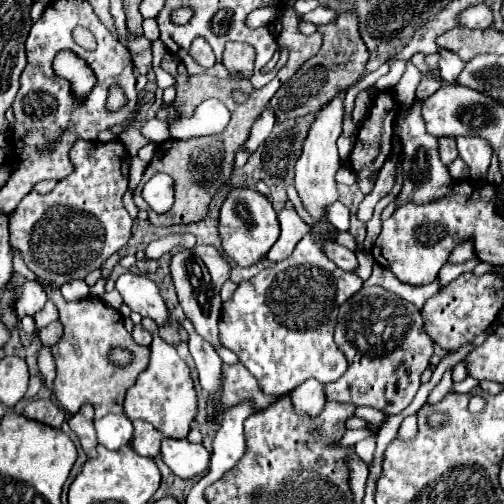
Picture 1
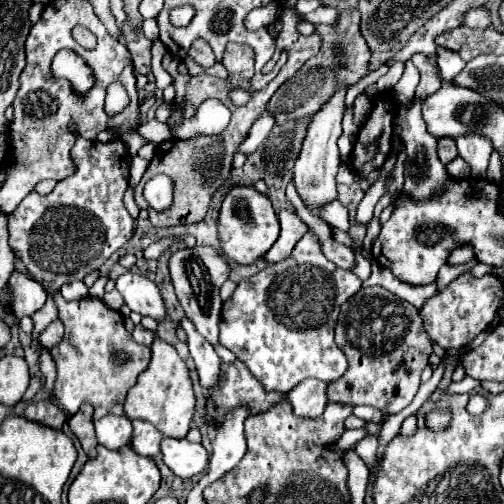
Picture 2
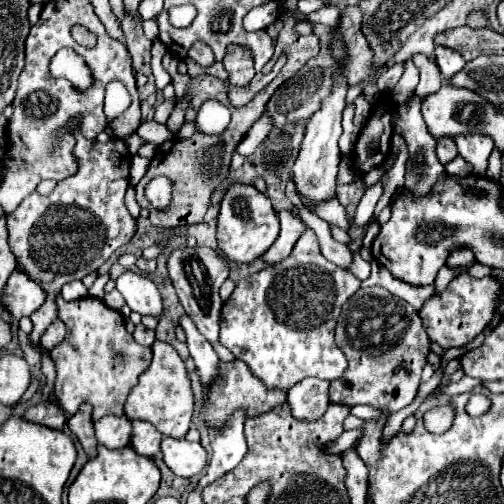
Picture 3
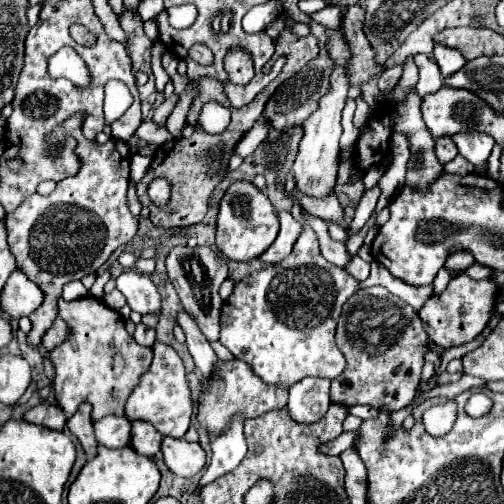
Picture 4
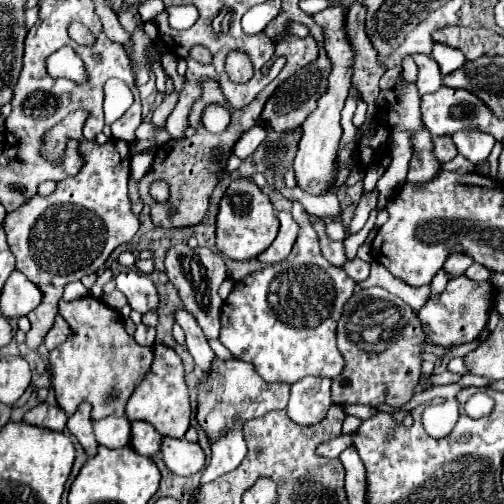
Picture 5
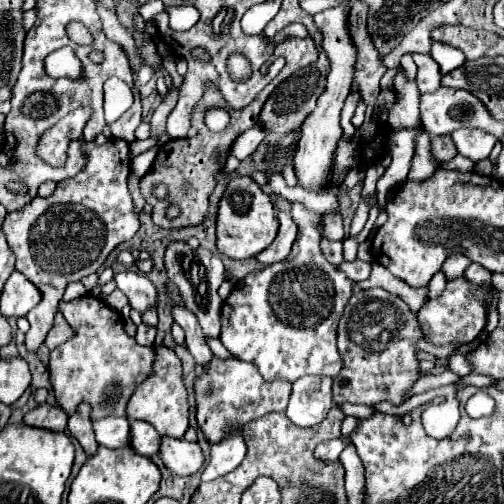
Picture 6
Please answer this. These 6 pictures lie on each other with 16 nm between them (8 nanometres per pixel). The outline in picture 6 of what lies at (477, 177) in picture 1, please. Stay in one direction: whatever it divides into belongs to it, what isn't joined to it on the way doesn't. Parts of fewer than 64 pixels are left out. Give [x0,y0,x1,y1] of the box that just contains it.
[452,128,496,164]

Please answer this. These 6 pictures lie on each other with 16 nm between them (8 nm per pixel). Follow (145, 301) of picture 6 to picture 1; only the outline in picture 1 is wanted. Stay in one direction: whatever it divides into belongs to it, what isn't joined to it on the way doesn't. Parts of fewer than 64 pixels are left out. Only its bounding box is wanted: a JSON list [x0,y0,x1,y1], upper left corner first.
[116,272,170,328]

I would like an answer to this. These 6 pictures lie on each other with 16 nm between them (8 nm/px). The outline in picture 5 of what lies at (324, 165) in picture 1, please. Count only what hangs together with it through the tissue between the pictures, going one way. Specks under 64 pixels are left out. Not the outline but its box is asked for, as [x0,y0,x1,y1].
[294,6,352,196]

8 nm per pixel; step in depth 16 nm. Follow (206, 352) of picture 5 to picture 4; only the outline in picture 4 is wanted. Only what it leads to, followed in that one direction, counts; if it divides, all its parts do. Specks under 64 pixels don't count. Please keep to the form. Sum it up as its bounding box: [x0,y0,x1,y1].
[178,312,218,382]

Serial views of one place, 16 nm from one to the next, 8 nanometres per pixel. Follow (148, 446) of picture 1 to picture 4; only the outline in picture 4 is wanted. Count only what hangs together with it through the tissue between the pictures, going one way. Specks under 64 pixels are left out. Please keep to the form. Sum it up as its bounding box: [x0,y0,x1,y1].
[132,420,162,456]

